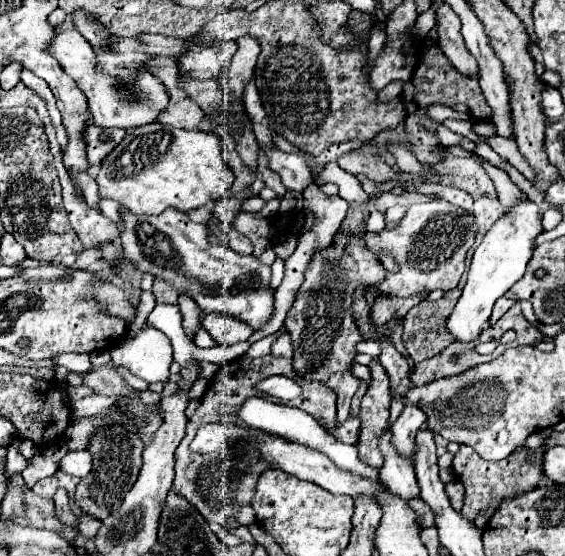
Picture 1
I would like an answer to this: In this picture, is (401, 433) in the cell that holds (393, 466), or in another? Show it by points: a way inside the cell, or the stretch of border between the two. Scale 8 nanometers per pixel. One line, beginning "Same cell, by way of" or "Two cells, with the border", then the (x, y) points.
Two cells, with the border (389, 429), (391, 431), (391, 444), (395, 447), (395, 452), (413, 464)

